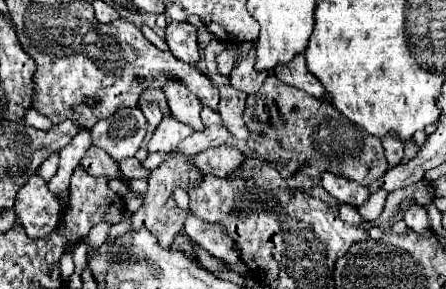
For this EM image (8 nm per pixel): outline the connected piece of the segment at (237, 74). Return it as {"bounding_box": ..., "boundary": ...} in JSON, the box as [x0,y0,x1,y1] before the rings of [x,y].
{"bounding_box":[230,45,270,95],"boundary":[[[256,45],[250,49],[250,57],[246,61],[242,61],[240,65],[236,65],[230,75],[230,85],[248,95],[256,93],[262,87],[264,79],[270,75],[270,73],[258,73],[258,69],[254,69],[254,57],[256,57],[254,49],[256,49]]]}

